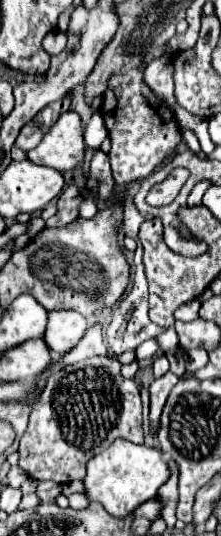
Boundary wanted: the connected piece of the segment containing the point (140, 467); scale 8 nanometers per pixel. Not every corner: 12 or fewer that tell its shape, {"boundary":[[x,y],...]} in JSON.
{"boundary":[[117,439],[83,479],[89,501],[127,517],[169,479],[159,449]]}

